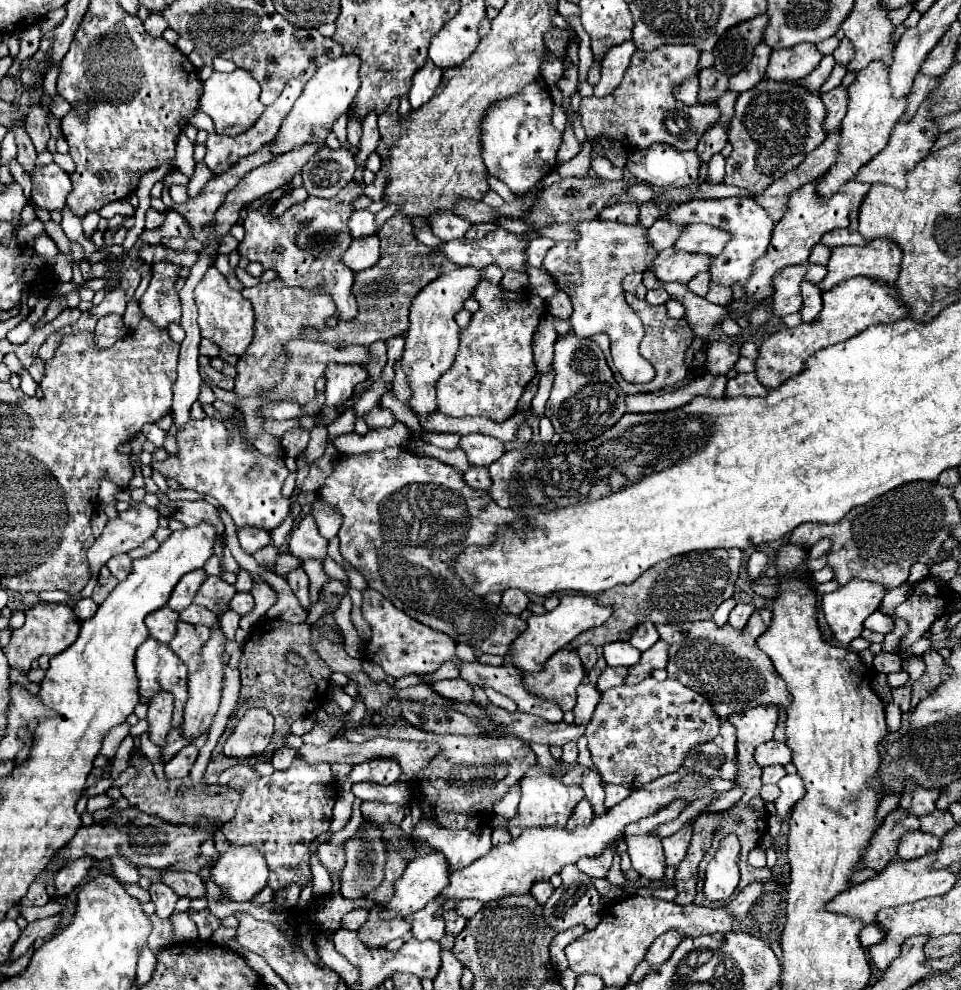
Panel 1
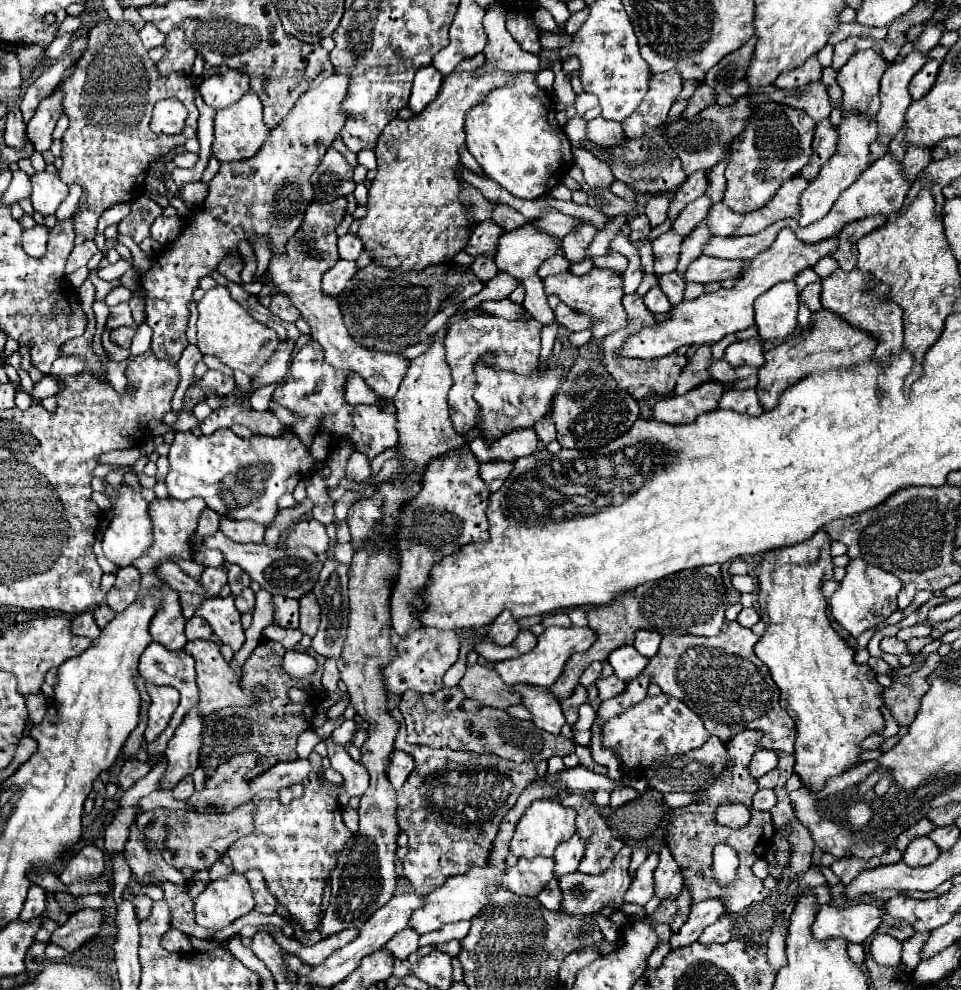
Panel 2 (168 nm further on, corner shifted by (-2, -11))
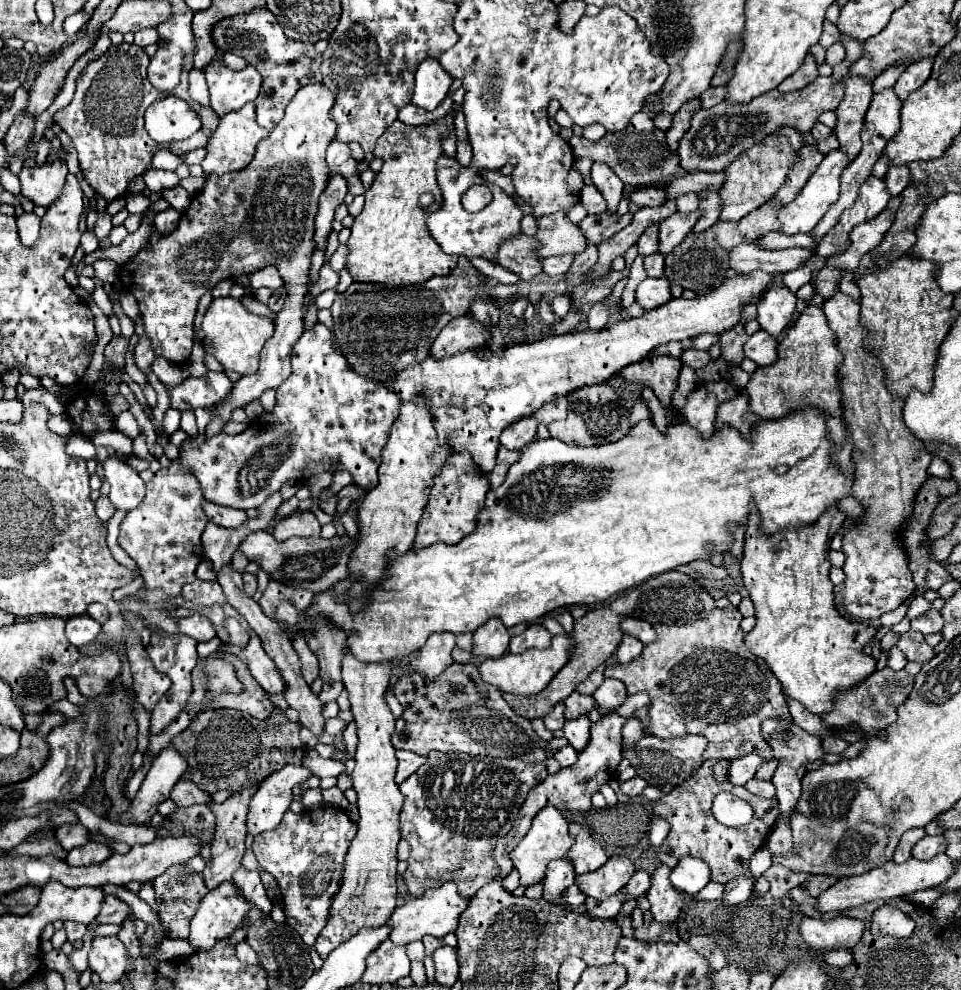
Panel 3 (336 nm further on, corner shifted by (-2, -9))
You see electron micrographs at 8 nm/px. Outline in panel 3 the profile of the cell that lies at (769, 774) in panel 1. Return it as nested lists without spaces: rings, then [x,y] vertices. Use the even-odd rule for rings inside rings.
[[[770,759],[770,761],[766,761],[766,763],[762,763],[762,769],[758,769],[756,771],[756,779],[772,779],[772,775],[774,775],[774,769],[778,767],[778,761],[776,759]]]

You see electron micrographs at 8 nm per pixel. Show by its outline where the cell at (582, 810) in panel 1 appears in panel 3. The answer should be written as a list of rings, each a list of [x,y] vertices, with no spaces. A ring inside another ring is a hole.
[[[558,859],[558,861],[550,861],[548,863],[548,869],[546,869],[546,877],[542,881],[544,885],[544,899],[550,903],[550,905],[558,905],[562,909],[568,909],[568,911],[574,911],[574,913],[584,913],[586,910],[585,904],[579,907],[570,907],[564,899],[564,891],[574,885],[574,867],[570,865],[568,859]]]

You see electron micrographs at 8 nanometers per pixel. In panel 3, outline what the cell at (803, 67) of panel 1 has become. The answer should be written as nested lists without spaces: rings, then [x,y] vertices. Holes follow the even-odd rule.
[[[806,55],[802,67],[790,75],[788,79],[784,79],[780,85],[778,85],[778,91],[782,93],[790,93],[790,91],[798,91],[802,87],[806,87],[808,83],[812,83],[814,79],[818,77],[818,69],[816,69],[816,61],[812,55]]]

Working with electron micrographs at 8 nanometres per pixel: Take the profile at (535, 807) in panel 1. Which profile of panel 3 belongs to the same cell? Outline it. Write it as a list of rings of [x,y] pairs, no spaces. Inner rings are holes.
[[[544,807],[534,819],[530,831],[524,835],[524,839],[518,843],[518,847],[510,853],[510,859],[514,863],[514,869],[520,873],[520,885],[530,887],[534,883],[540,883],[546,873],[546,865],[552,859],[562,859],[566,851],[574,845],[574,839],[568,833],[568,823],[566,819],[554,809],[554,807]]]

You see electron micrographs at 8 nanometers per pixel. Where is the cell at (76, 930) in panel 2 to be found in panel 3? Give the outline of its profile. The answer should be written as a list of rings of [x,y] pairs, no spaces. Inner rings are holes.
[[[108,895],[108,897],[104,897],[102,911],[100,911],[100,915],[94,921],[102,923],[102,925],[104,923],[116,923],[116,925],[120,925],[126,919],[126,915],[132,915],[130,905],[126,905],[124,901],[120,901],[114,895]]]

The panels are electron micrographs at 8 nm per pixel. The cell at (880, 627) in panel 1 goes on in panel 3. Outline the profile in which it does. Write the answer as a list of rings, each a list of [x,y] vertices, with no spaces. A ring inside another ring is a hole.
[[[908,631],[902,635],[902,639],[898,641],[898,647],[904,651],[908,661],[916,661],[916,663],[928,663],[936,653],[934,647],[930,647],[924,639],[922,633],[916,631]]]

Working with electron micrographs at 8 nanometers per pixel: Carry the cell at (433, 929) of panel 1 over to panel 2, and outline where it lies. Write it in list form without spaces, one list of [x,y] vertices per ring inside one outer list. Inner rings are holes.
[[[406,927],[406,929],[400,931],[392,941],[388,941],[384,947],[386,947],[388,951],[392,951],[394,959],[406,959],[410,953],[414,953],[414,951],[420,949],[418,939],[420,939],[420,935],[414,933],[414,929]]]

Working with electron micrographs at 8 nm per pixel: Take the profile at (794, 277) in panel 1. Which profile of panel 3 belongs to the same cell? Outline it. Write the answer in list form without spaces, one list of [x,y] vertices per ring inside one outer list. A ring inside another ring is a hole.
[[[770,287],[758,303],[756,319],[766,333],[778,337],[792,323],[794,311],[796,311],[796,295],[790,293],[786,287],[782,289]]]

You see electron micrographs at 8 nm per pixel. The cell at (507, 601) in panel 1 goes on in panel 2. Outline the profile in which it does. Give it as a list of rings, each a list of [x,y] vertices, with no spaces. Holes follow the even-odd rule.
[[[502,611],[502,613],[494,619],[494,623],[492,623],[490,631],[488,631],[488,637],[490,637],[494,643],[498,643],[498,645],[510,645],[510,643],[516,639],[518,631],[520,631],[520,625],[518,625],[518,621],[512,617],[512,613],[510,613],[510,611]]]

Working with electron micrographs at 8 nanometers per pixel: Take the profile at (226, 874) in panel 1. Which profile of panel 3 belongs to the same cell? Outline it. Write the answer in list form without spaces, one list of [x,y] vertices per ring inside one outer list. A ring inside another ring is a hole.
[[[222,883],[202,899],[192,917],[190,945],[196,951],[210,951],[216,941],[230,937],[238,929],[248,909],[250,901],[238,895],[238,889],[232,883]]]

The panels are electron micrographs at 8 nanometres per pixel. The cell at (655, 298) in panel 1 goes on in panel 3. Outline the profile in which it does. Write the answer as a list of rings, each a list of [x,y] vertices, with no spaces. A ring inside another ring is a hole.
[[[644,279],[636,289],[636,303],[640,303],[642,309],[654,309],[662,303],[668,303],[670,297],[670,281],[668,279]]]

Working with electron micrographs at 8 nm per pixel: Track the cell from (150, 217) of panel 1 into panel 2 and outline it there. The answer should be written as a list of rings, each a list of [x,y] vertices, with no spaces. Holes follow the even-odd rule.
[[[160,215],[154,223],[152,223],[152,237],[162,243],[162,245],[168,245],[170,241],[174,241],[178,237],[178,233],[182,231],[182,219],[176,215],[176,217],[164,217]]]

